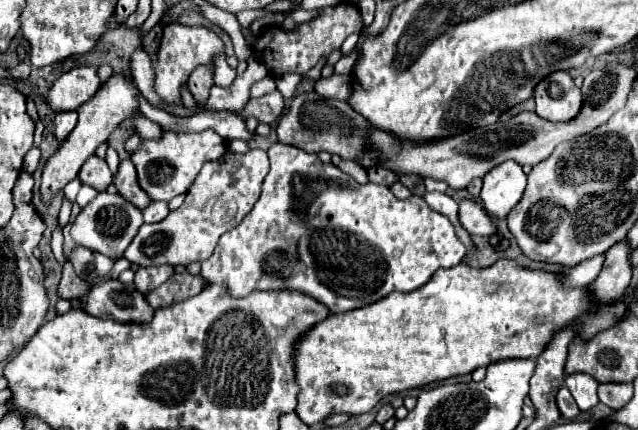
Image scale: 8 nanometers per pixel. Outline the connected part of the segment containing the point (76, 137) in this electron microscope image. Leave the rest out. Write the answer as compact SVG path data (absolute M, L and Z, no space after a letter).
M113 73L93 95L93 99L89 99L87 103L83 103L79 107L79 121L75 131L69 135L69 139L65 143L59 145L59 151L49 157L45 169L43 169L43 183L41 183L41 193L43 193L43 201L51 201L53 195L63 189L69 181L73 181L77 177L77 171L81 167L81 163L91 157L95 153L95 149L107 141L107 137L121 125L121 121L131 119L135 125L135 131L139 137L151 137L155 139L155 135L161 133L161 127L153 121L149 121L141 109L139 109L139 97L137 97L137 87L133 83L131 77L123 75L123 73Z

